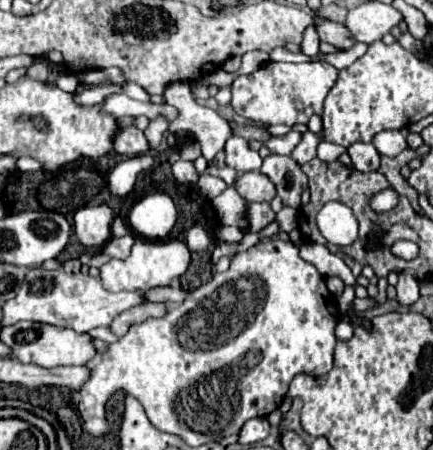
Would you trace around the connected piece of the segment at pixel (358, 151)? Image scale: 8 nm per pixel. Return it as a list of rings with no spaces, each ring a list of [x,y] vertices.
[[[351,144],[347,148],[347,154],[351,156],[355,170],[359,172],[373,172],[379,168],[379,152],[373,144]]]

